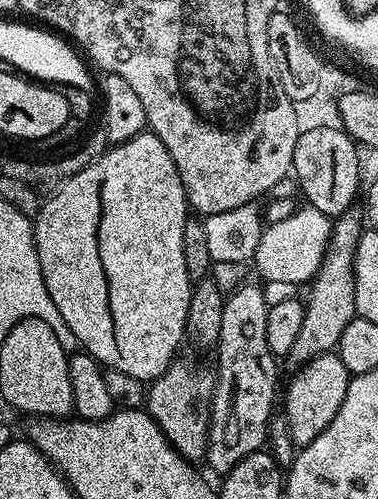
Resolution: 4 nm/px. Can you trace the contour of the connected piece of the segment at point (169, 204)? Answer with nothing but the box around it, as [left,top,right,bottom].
[33,132,192,384]

